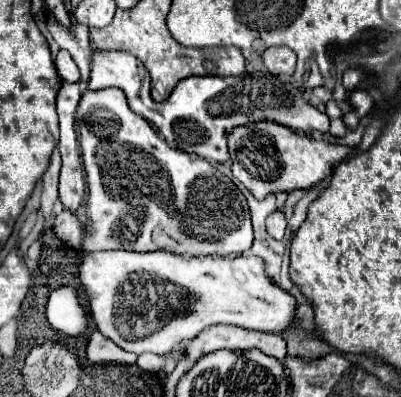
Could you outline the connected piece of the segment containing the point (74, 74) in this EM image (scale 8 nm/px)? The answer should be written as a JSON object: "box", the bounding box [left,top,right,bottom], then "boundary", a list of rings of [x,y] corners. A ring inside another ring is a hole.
{"box":[56,49,80,83],"boundary":[[[60,49],[56,55],[56,67],[58,67],[58,75],[66,81],[66,83],[74,83],[80,79],[80,71],[76,67],[76,63],[72,61],[70,53]]]}

